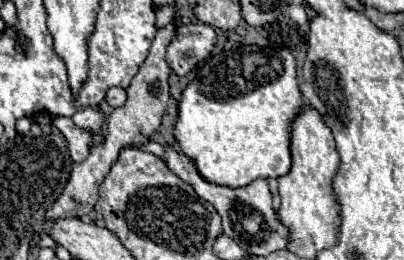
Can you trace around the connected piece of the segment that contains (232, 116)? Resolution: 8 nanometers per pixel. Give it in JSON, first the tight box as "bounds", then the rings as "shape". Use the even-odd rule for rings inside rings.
{"bounds":[175,46,305,188],"shape":[[[241,46],[231,52],[221,52],[205,66],[203,76],[195,78],[179,102],[179,120],[175,138],[181,150],[197,162],[201,176],[213,184],[239,188],[257,178],[279,178],[291,168],[291,122],[303,110],[305,102],[297,84],[295,58],[287,48]]]}

